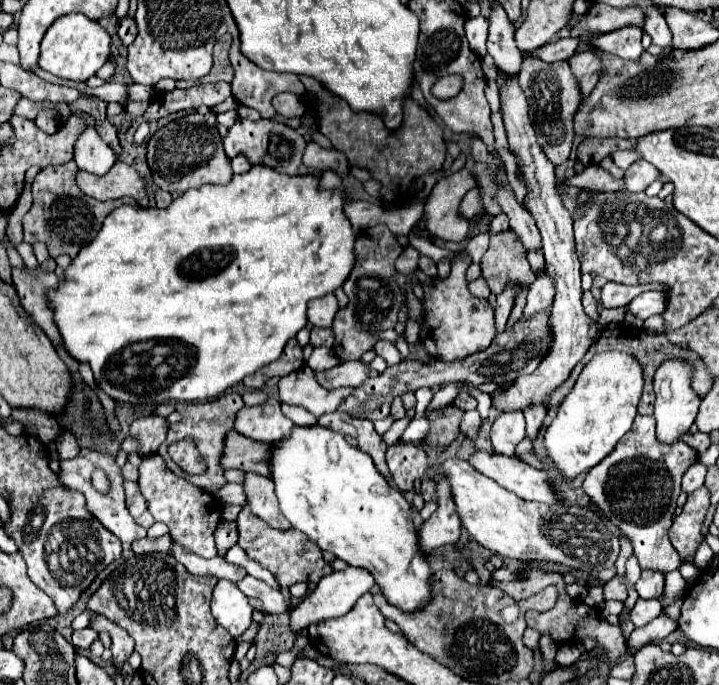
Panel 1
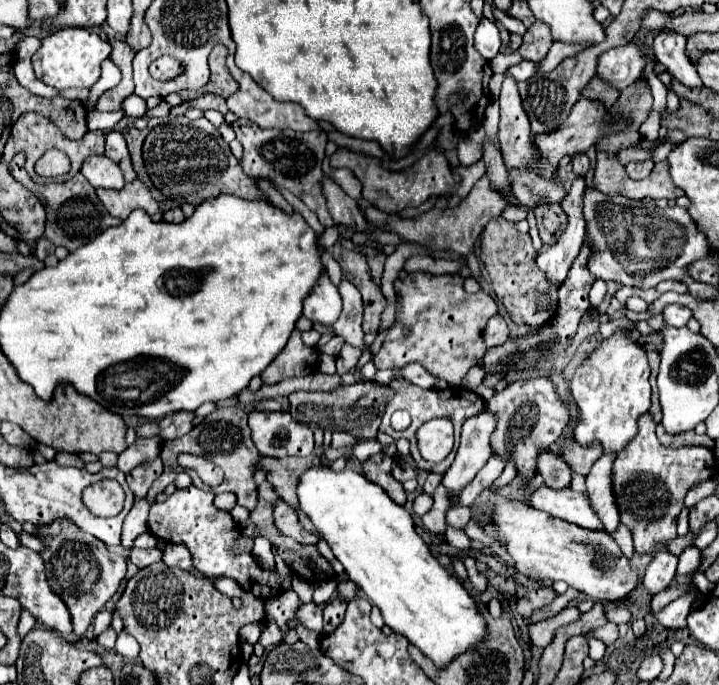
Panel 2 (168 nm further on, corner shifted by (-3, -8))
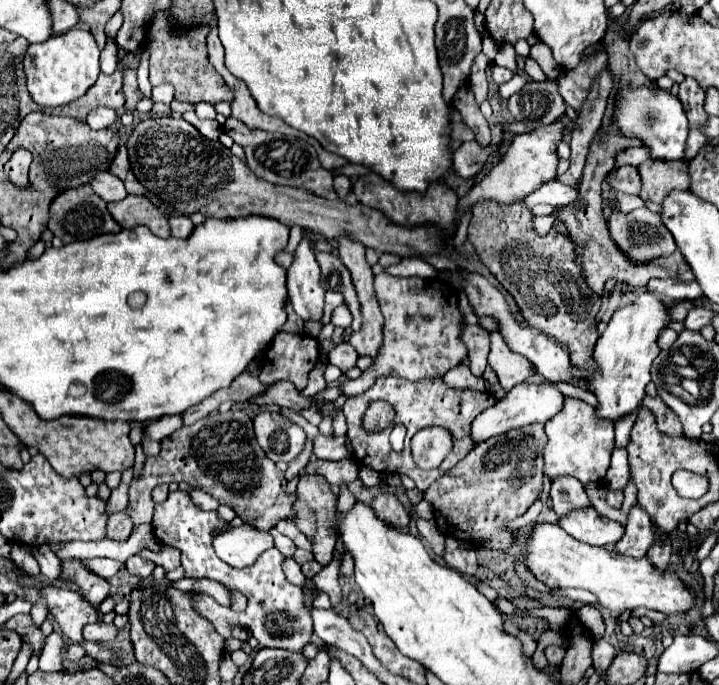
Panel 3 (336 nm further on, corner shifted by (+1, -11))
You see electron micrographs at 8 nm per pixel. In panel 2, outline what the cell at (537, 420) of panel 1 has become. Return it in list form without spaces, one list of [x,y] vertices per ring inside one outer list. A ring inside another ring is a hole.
[[[545,451],[543,457],[539,457],[537,471],[543,475],[545,485],[551,489],[565,489],[571,485],[571,469],[569,465],[559,459],[559,455],[553,455],[551,451]]]

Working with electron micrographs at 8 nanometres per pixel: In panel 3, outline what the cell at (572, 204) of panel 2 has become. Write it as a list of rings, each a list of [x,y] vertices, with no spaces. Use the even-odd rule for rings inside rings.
[[[603,70],[601,76],[597,78],[597,82],[593,84],[593,90],[579,114],[577,130],[573,132],[573,140],[571,140],[571,166],[565,174],[556,176],[559,182],[567,184],[571,188],[577,188],[581,182],[581,172],[585,166],[587,150],[589,150],[589,144],[591,144],[595,132],[601,126],[611,88],[613,88],[611,74],[607,70]]]

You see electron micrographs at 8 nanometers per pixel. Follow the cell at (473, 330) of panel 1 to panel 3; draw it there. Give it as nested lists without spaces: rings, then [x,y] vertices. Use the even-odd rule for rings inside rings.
[[[391,274],[375,276],[375,292],[385,316],[383,346],[375,356],[375,364],[357,380],[347,380],[343,394],[355,396],[369,390],[381,376],[399,376],[405,380],[423,380],[443,376],[447,370],[459,366],[467,358],[467,346],[461,338],[465,328],[465,314],[457,304],[455,288],[439,278],[397,278]]]

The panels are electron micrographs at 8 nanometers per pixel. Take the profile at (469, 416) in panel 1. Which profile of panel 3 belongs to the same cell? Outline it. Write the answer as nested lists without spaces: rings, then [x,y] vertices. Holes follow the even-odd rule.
[[[517,384],[503,400],[499,400],[495,406],[487,408],[485,412],[481,412],[473,420],[473,424],[471,424],[471,440],[473,440],[473,444],[479,444],[479,442],[489,440],[491,436],[499,436],[499,434],[503,434],[507,430],[521,428],[525,424],[533,424],[533,422],[545,424],[549,418],[553,418],[561,410],[561,398],[563,398],[563,394],[557,388],[549,386],[549,384],[543,384],[543,386]]]

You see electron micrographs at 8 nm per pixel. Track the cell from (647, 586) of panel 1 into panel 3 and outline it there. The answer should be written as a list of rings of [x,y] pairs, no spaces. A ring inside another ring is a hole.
[[[657,544],[657,546],[653,546],[649,552],[647,552],[647,556],[649,556],[649,562],[657,568],[657,570],[667,570],[667,566],[669,566],[669,560],[671,560],[671,548],[669,548],[669,544]]]

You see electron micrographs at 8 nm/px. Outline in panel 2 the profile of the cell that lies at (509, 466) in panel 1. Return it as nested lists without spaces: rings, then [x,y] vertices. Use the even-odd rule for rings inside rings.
[[[541,487],[527,495],[527,503],[539,511],[549,513],[551,517],[565,519],[577,527],[585,527],[591,531],[605,531],[601,519],[589,507],[589,497],[577,493],[573,489],[555,491],[549,487]]]

